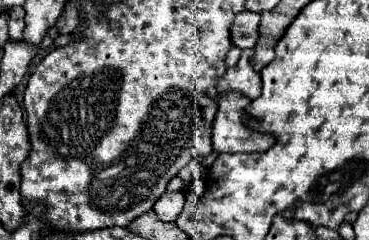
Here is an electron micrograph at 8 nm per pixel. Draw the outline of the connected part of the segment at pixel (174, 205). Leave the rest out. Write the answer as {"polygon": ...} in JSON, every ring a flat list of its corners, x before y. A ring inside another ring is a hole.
{"polygon":[[165,192,157,204,153,204,153,210,159,220,163,222,173,222,177,214,181,214,185,204,185,194,183,192]]}

